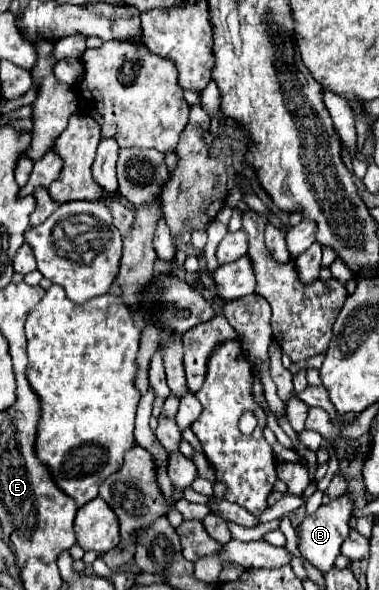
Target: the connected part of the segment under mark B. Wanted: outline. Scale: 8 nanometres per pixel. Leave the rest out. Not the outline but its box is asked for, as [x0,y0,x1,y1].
[298,494,352,574]

